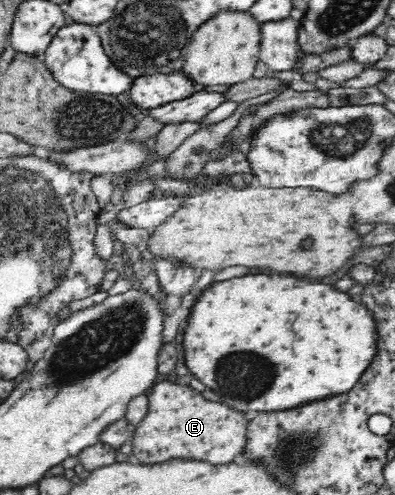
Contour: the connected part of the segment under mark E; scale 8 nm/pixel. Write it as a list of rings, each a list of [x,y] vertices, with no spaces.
[[[164,379],[156,382],[150,393],[150,413],[137,425],[130,442],[137,463],[162,463],[174,457],[206,457],[206,461],[218,465],[234,461],[244,451],[250,423],[244,413],[224,403],[208,401],[192,387],[168,383]]]

